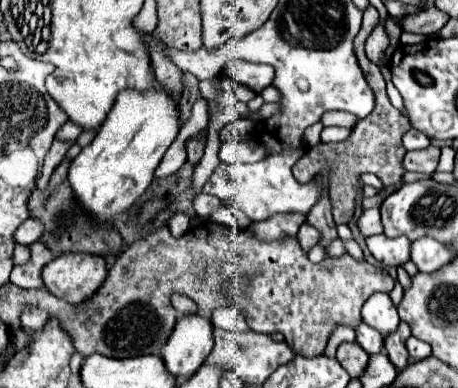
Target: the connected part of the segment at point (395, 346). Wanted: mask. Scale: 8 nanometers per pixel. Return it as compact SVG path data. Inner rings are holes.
M400 321L398 329L392 335L384 337L384 351L392 359L392 363L398 371L402 371L408 365L408 351L406 351L406 345L404 345L404 341L408 337L410 337L410 327L404 321Z

